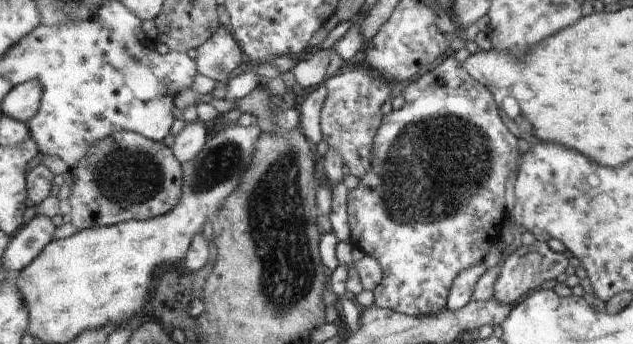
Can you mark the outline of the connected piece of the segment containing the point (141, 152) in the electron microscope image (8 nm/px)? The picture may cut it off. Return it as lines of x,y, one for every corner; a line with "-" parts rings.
126,131
115,133
111,135
107,140
100,140
96,142
90,150
90,153
84,158
84,161
79,166
70,166
69,171
75,174
77,178
76,186
73,188
72,195
68,199
72,206
70,211
72,218
72,225
75,225
79,230
85,230
90,228
98,228
99,226
115,226
130,220
149,220
154,219
166,214
169,214
180,203
183,190
183,164
178,159
178,155
175,154
174,149
171,149
169,145
165,145
163,141
157,142
149,140
141,133
135,131

